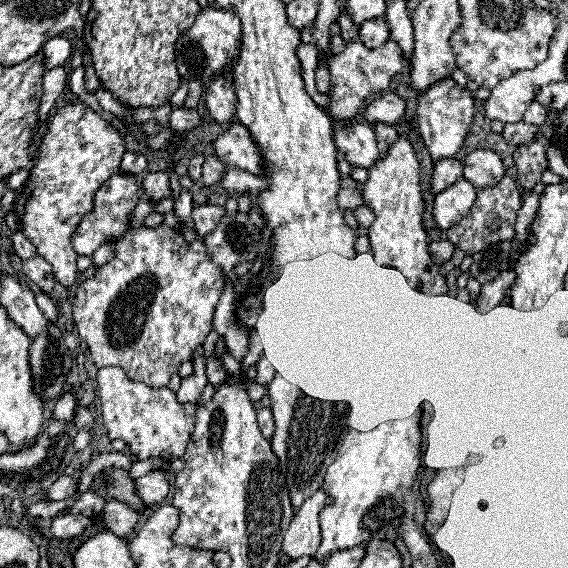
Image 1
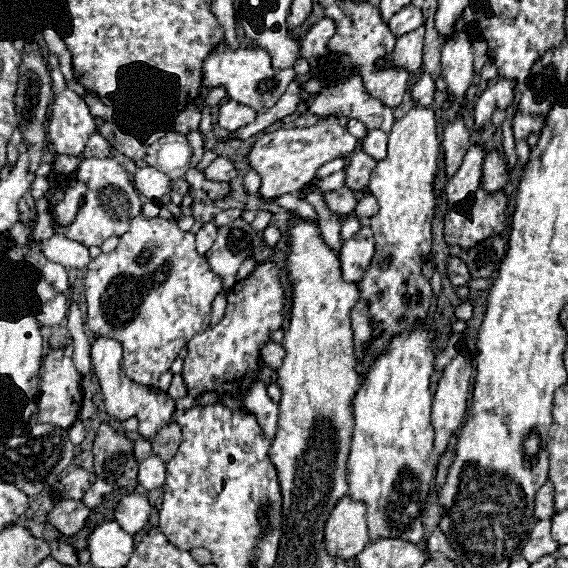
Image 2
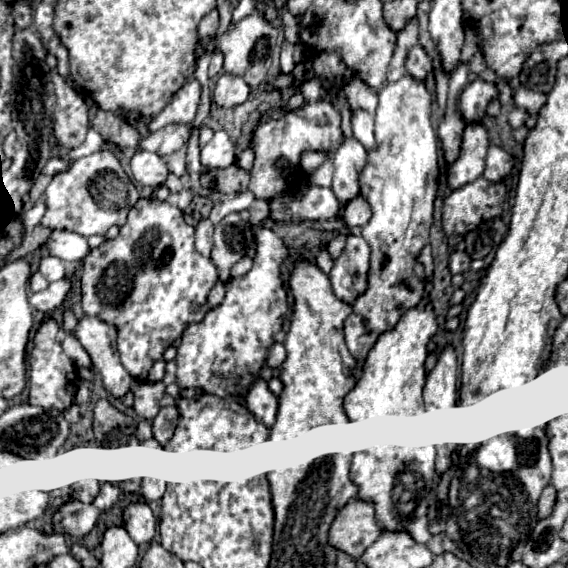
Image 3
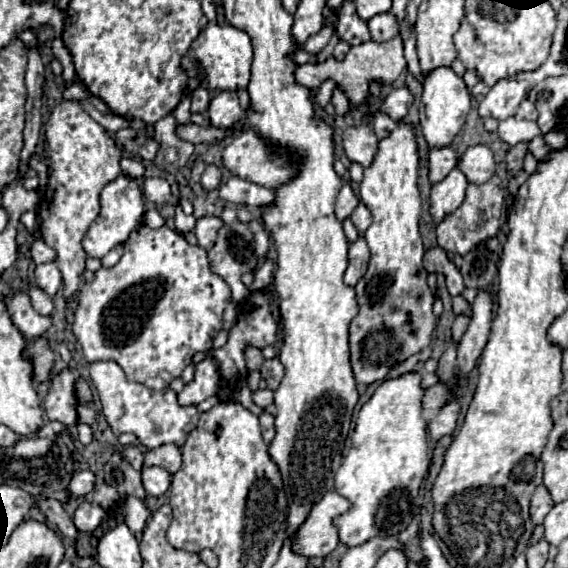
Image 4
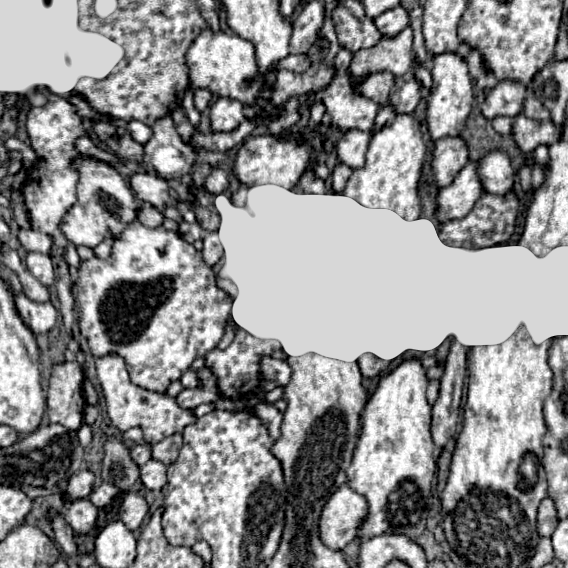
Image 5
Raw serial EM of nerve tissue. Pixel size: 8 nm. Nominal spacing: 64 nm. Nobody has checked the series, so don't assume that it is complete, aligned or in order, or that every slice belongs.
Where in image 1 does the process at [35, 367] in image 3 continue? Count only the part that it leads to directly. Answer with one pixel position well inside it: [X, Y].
[66, 407]

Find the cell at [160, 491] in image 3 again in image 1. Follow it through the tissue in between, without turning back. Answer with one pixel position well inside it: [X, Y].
[152, 488]

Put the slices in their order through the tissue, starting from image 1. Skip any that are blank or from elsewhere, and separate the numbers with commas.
1, 4, 5, 2, 3

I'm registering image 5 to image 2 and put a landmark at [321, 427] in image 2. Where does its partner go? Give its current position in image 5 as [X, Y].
[327, 428]

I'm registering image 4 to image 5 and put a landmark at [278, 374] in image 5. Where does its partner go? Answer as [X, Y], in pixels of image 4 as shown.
[272, 372]

